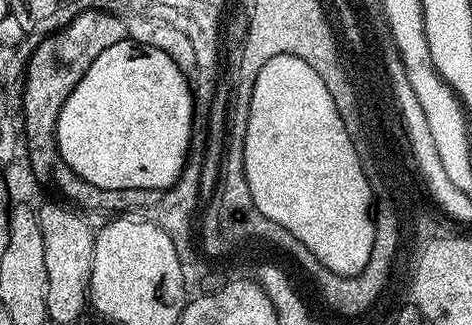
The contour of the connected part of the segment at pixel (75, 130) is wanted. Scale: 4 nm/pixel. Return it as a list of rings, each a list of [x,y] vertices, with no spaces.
[[[125,40],[114,44],[104,51],[97,51],[92,64],[88,68],[88,72],[84,72],[84,76],[76,84],[76,88],[73,88],[72,94],[68,96],[68,100],[64,101],[64,106],[60,110],[55,130],[55,140],[58,143],[58,152],[62,162],[73,173],[78,174],[88,184],[95,185],[96,188],[154,189],[159,192],[170,189],[172,183],[182,175],[182,169],[186,167],[186,155],[192,149],[190,136],[192,136],[191,125],[194,113],[192,113],[190,86],[186,83],[186,80],[188,80],[187,75],[183,73],[183,70],[178,66],[176,60],[172,58],[170,52],[162,51],[160,48],[152,47],[145,42]]]

